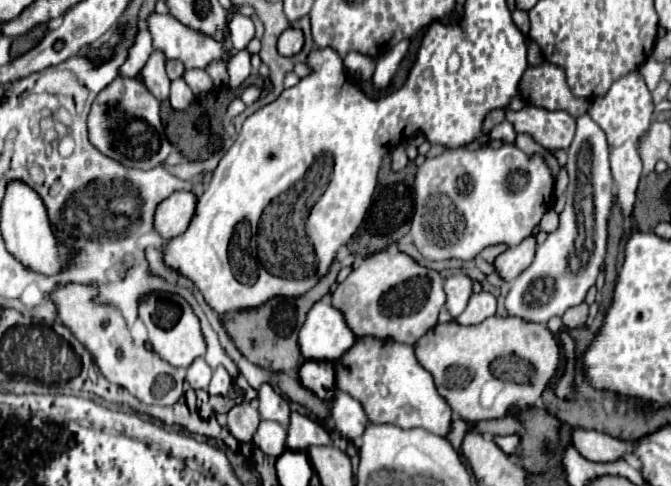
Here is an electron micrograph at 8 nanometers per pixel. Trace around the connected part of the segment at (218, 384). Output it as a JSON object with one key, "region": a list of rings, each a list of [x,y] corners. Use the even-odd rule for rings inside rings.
{"region":[[[218,366],[214,370],[214,376],[212,376],[212,382],[210,382],[208,392],[214,394],[214,396],[224,396],[230,388],[232,388],[232,378],[228,376],[228,372],[226,372],[224,366]]]}

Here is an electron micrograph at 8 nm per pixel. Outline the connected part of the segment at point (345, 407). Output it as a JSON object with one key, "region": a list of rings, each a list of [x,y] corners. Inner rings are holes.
{"region":[[[334,390],[332,402],[328,404],[330,408],[330,416],[334,420],[334,428],[348,440],[356,440],[362,436],[368,418],[364,416],[364,410],[360,408],[360,402],[354,400],[352,396],[348,396],[346,392]]]}

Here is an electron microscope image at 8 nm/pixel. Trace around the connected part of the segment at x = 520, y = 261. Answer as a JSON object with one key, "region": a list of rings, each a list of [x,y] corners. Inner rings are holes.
{"region":[[[528,236],[518,246],[508,248],[504,254],[500,254],[494,260],[496,274],[504,282],[512,282],[516,276],[520,276],[520,272],[524,272],[524,268],[528,268],[528,264],[532,264],[534,250],[536,250],[536,238],[534,236]]]}

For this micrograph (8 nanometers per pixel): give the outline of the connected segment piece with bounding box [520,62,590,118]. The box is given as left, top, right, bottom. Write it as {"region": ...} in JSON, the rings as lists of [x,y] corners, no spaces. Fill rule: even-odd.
{"region":[[[554,64],[528,66],[520,80],[520,98],[538,108],[546,110],[564,110],[568,114],[582,116],[588,112],[588,100],[572,96],[564,70]]]}

